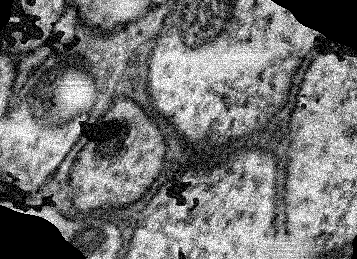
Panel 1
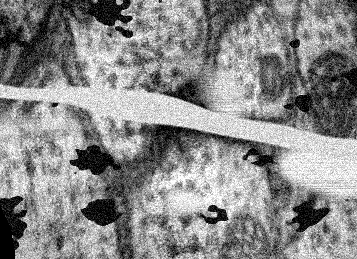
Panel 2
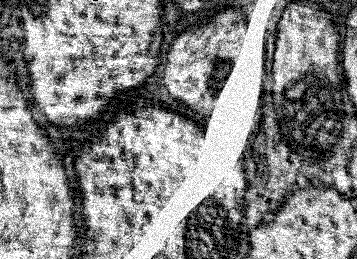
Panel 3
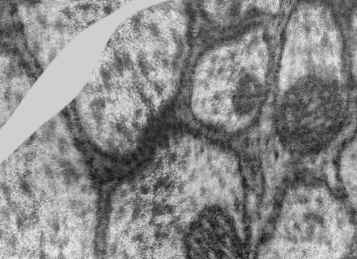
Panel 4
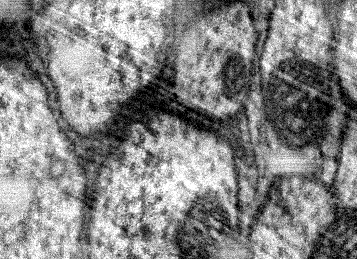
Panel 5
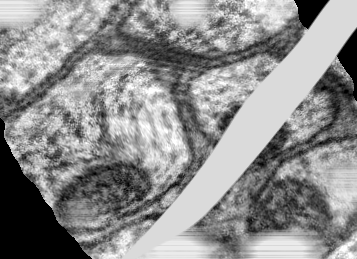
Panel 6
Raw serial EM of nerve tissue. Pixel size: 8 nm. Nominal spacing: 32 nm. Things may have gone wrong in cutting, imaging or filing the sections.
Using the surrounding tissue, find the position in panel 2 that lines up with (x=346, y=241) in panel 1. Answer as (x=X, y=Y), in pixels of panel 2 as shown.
(x=9, y=112)

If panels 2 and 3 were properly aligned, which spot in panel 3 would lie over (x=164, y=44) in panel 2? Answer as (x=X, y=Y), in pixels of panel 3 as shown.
(x=121, y=45)

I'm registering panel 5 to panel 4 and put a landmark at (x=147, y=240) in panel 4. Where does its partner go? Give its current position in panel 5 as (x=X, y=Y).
(x=133, y=237)

